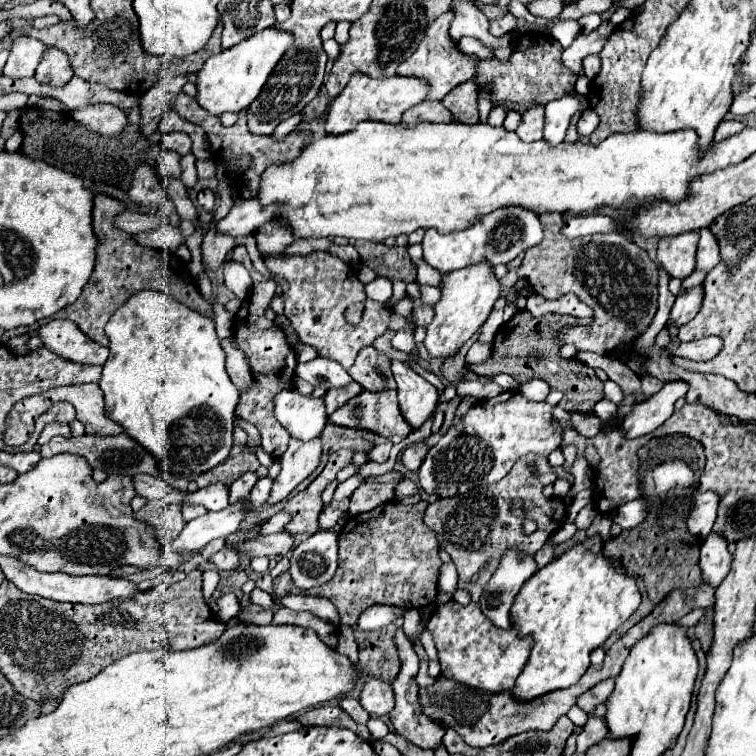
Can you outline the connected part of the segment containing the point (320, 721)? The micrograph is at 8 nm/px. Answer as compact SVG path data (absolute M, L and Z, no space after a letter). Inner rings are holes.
M319 706L319 708L313 708L305 714L301 714L297 718L299 724L303 726L341 726L341 728L347 728L351 732L355 732L357 736L369 740L369 730L367 726L361 726L357 724L351 716L347 716L339 706Z

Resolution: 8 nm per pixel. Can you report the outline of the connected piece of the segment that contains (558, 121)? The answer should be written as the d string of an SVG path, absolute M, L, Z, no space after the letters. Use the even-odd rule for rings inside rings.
M565 96L559 100L553 100L545 106L545 128L543 128L543 140L547 144L561 144L569 126L571 116L579 110L581 100L577 96Z

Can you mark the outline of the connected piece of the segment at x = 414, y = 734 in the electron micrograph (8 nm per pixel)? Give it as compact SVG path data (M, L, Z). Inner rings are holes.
M397 628L395 636L395 646L397 646L397 652L399 652L399 660L401 660L401 670L393 682L393 692L395 692L395 708L391 710L389 718L391 718L391 724L393 724L393 730L403 736L405 740L409 740L411 744L419 746L419 748L425 748L425 750L435 750L439 744L443 744L443 728L439 724L435 724L433 720L429 720L423 712L421 712L421 706L419 706L419 696L417 696L417 682L415 682L415 676L417 676L417 670L419 670L419 656L415 654L413 650L413 644L411 640L405 636L403 628Z

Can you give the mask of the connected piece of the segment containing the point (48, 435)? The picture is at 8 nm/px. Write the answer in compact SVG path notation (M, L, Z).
M49 424L43 432L41 432L41 436L39 436L39 444L47 444L53 436L65 436L65 438L69 438L71 436L71 428L67 426L67 424Z

